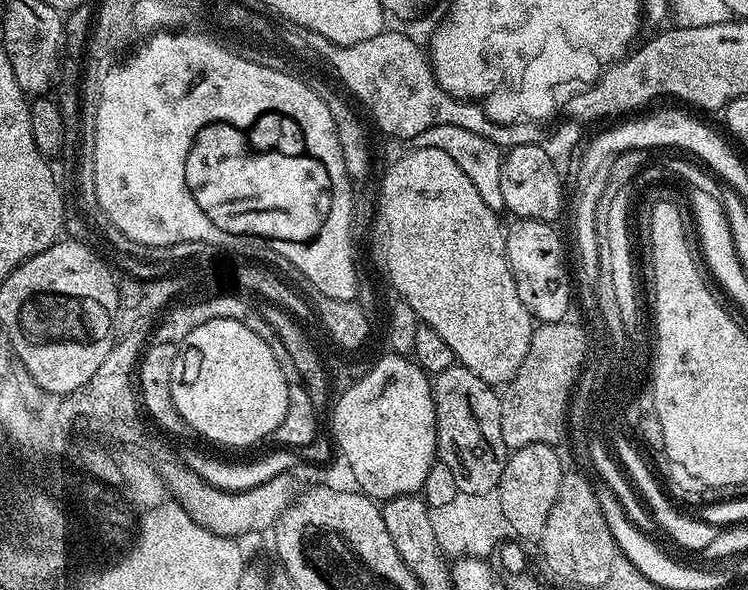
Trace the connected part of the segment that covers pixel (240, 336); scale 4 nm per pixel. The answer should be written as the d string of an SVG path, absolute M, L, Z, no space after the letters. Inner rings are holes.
M226 318L208 321L186 334L172 367L170 394L172 405L185 425L189 424L198 435L228 448L248 448L267 436L269 439L288 409L286 378L274 354L270 354L270 346L241 320Z

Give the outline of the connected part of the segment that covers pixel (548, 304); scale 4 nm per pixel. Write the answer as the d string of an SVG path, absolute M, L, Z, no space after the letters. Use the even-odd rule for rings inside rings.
M517 219L506 228L506 254L518 286L518 294L528 311L540 322L563 320L569 315L568 307L574 304L574 276L568 273L568 256L564 253L564 240L555 232L551 223L542 220Z

